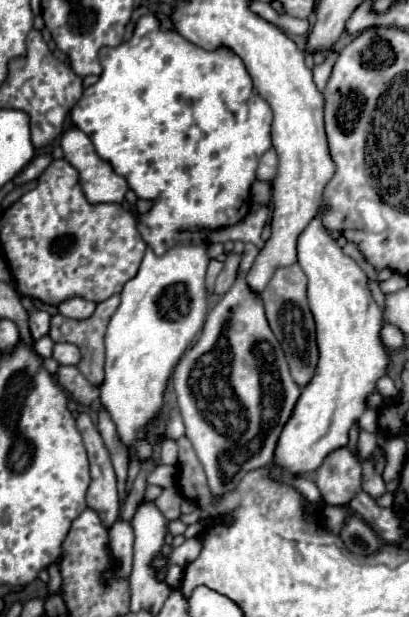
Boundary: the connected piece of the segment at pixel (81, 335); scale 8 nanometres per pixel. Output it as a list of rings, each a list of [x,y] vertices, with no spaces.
[[[111,296],[109,300],[97,304],[97,310],[91,318],[87,320],[71,320],[71,318],[65,318],[61,314],[55,314],[51,318],[51,330],[49,330],[49,336],[53,342],[71,342],[71,344],[77,344],[77,348],[81,350],[81,362],[77,364],[77,368],[81,370],[81,374],[93,384],[93,386],[101,386],[103,384],[103,362],[105,362],[105,346],[103,346],[103,336],[105,336],[105,330],[107,330],[107,324],[113,316],[113,312],[117,310],[119,306],[119,296]]]

